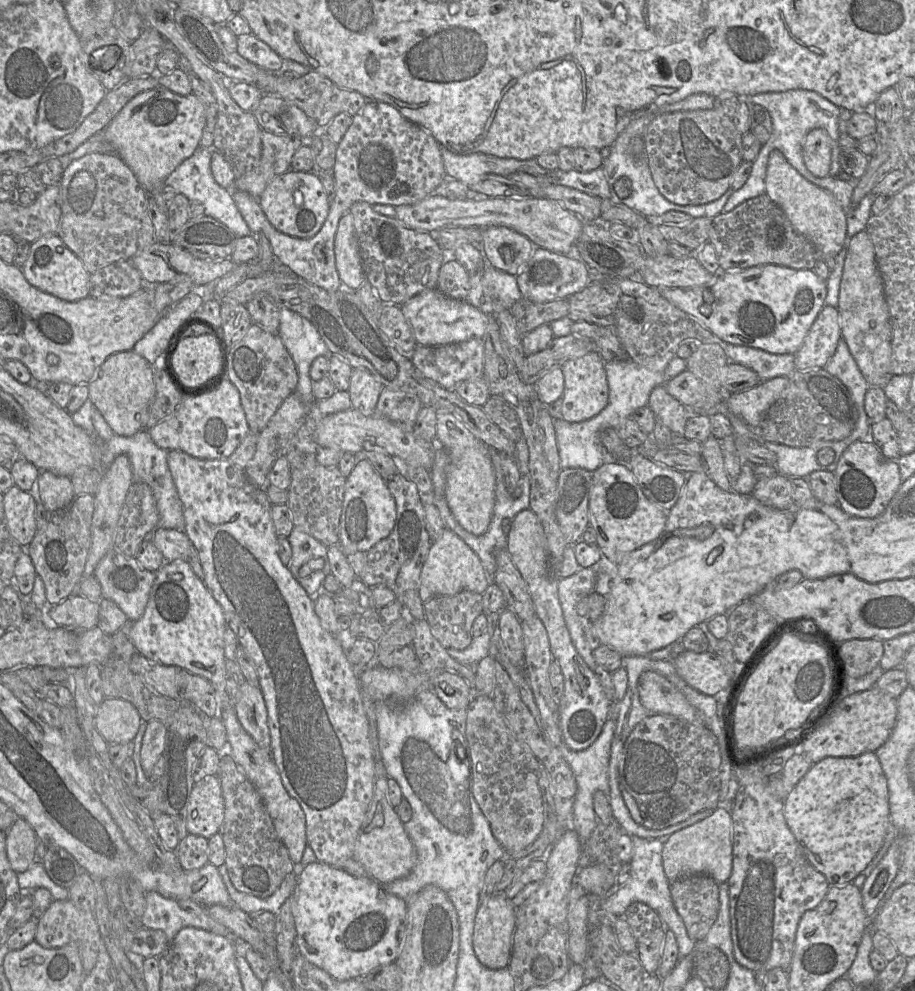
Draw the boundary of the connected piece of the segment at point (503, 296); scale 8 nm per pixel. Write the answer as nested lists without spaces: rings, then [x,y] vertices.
[[[485,260],[485,267],[479,273],[471,273],[470,289],[465,301],[481,312],[493,316],[522,298],[516,276],[498,270]]]

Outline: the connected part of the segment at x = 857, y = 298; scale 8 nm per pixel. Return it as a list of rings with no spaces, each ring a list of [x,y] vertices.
[[[865,230],[851,237],[840,283],[838,310],[842,338],[869,386],[883,388],[889,379],[892,329],[884,283],[875,250]]]

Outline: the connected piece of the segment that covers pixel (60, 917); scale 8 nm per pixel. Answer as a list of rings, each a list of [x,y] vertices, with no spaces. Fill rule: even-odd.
[[[69,899],[53,900],[36,924],[35,941],[39,945],[44,948],[61,948],[70,943],[77,943],[84,973],[88,974],[94,968],[101,944],[101,934],[94,911],[82,910]]]

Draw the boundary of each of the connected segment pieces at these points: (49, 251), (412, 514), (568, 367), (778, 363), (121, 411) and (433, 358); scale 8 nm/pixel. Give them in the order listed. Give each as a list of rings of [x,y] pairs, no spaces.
[[[57,234],[45,235],[31,243],[28,259],[21,270],[32,286],[61,300],[75,302],[89,296],[91,274]]]
[[[402,473],[386,480],[387,487],[395,499],[396,520],[391,533],[366,552],[366,565],[358,579],[370,588],[384,585],[391,589],[396,600],[402,603],[402,595],[420,587],[423,564],[427,559],[431,540],[426,529],[425,510],[416,485]]]
[[[598,351],[566,361],[562,366],[564,392],[562,395],[562,419],[568,422],[582,422],[601,412],[609,400],[609,387],[605,362]]]
[[[718,340],[717,343],[723,348],[730,362],[749,367],[758,374],[761,381],[788,376],[796,370],[794,354],[774,354],[723,340]]]
[[[132,351],[109,356],[88,384],[89,399],[100,411],[115,435],[131,437],[144,429],[148,407],[155,396],[154,366]]]
[[[472,338],[442,346],[417,345],[410,354],[411,362],[415,368],[424,377],[435,381],[445,389],[454,389],[463,380],[483,376],[483,357],[484,345],[481,338]]]

